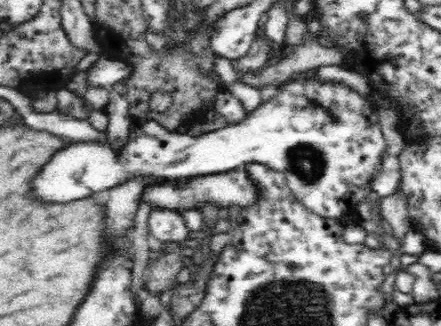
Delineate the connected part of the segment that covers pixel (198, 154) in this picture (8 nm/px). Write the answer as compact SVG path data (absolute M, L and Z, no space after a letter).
M300 78L280 87L277 96L266 102L257 112L246 116L242 122L227 124L200 136L168 128L157 120L134 117L129 124L127 135L117 146L103 136L103 132L92 139L64 138L64 142L50 153L50 158L30 178L26 196L34 202L44 204L72 202L90 198L96 192L119 187L136 178L186 178L232 170L250 161L262 161L287 172L288 184L308 208L318 211L320 215L334 218L339 214L348 213L359 220L356 205L371 191L366 186L374 176L386 149L378 124L377 106L370 106L365 99L366 97L358 96L356 92L341 84Z

